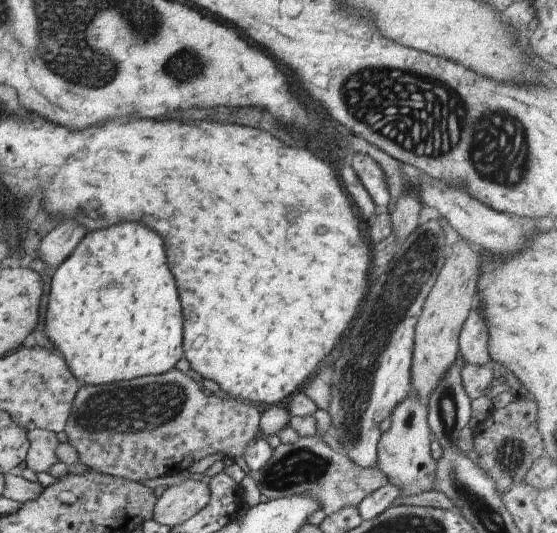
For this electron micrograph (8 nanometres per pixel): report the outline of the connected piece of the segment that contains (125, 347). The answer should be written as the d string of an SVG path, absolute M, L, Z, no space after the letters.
M116 223L82 237L70 257L52 276L44 331L62 353L72 375L84 385L104 385L155 376L176 367L182 357L184 315L176 279L168 265L162 237L140 223Z

